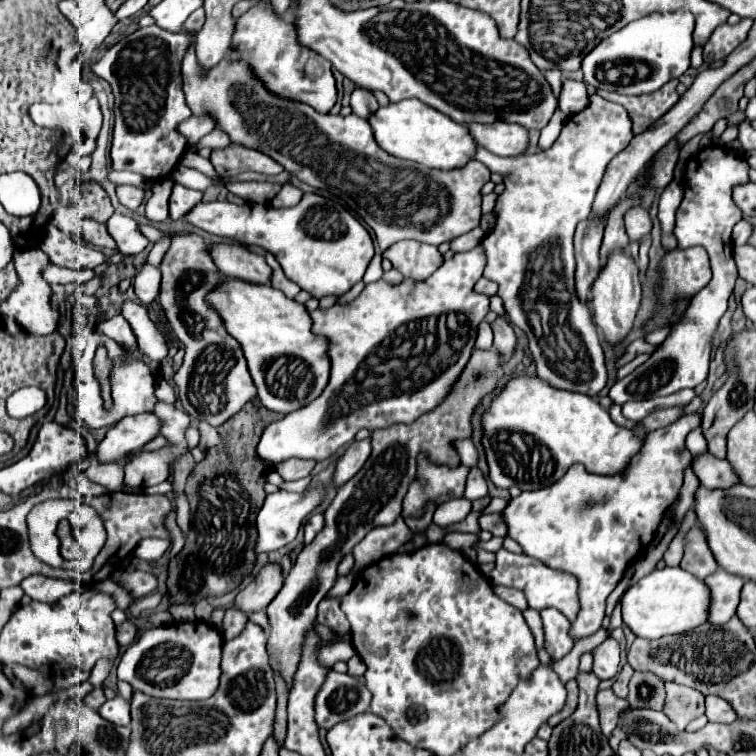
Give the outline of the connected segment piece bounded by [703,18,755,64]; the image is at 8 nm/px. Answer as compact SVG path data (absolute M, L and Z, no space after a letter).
M741 18L739 24L735 24L735 26L729 26L727 22L717 26L703 48L703 60L707 64L721 62L727 54L731 54L747 38L753 22L755 22L753 18Z

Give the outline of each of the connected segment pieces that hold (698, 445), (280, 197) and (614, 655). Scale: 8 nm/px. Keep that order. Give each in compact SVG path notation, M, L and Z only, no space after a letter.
M695 428L695 430L691 430L691 432L687 434L685 442L687 442L687 448L689 448L689 452L691 452L693 456L697 456L697 452L707 452L707 442L703 440L701 428Z
M285 184L281 188L281 192L271 200L271 204L275 204L275 208L279 208L279 206L287 208L287 206L297 204L301 200L301 196L303 196L303 192L299 188L295 188L293 184Z
M607 638L593 650L593 674L599 680L613 678L619 672L619 644L615 638Z

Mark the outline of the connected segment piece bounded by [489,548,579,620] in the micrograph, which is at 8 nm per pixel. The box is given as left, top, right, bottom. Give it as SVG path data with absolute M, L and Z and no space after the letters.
M505 548L497 552L495 568L489 574L491 584L501 584L507 588L521 590L527 598L529 608L545 610L545 608L557 608L563 612L569 620L575 620L579 612L579 600L577 600L577 580L567 572L555 572L551 568L545 568L545 564L539 564L539 560L531 560L525 554L511 554Z

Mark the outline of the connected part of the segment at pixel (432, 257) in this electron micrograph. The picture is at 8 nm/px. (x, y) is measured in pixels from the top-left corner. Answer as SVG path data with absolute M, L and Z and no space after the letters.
M415 240L397 242L383 252L383 256L389 258L403 276L413 276L415 280L425 280L443 262L443 256L435 246Z

